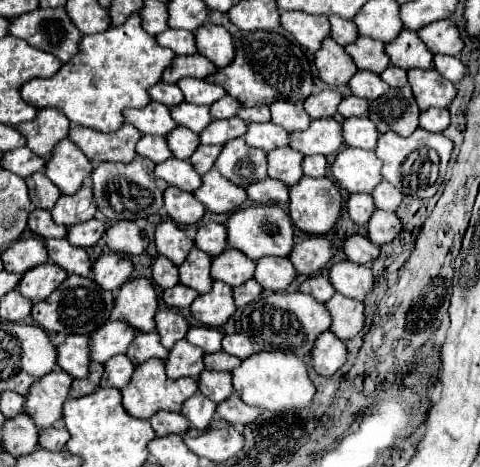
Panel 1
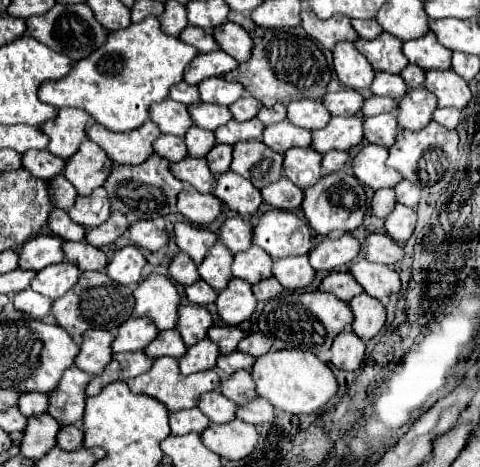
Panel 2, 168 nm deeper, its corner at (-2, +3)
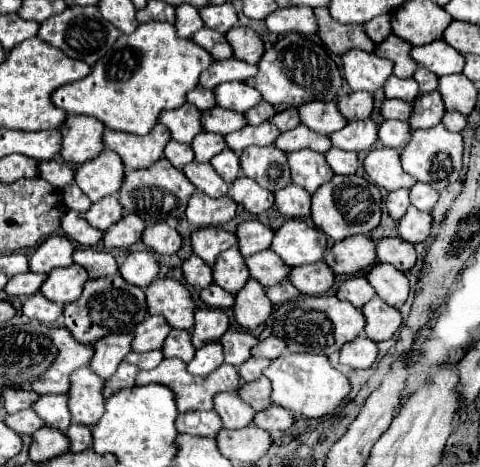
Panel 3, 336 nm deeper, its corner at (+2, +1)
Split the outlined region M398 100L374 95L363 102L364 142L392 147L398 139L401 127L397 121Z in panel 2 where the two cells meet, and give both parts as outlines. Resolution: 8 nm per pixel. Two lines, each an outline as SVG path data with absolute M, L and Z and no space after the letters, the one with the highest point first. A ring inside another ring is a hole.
M374 95L363 102L361 115L367 118L382 113L393 113L397 112L398 106L398 100L391 97Z
M396 112L364 118L365 143L389 148L398 139L399 132L401 132L401 127L398 125Z

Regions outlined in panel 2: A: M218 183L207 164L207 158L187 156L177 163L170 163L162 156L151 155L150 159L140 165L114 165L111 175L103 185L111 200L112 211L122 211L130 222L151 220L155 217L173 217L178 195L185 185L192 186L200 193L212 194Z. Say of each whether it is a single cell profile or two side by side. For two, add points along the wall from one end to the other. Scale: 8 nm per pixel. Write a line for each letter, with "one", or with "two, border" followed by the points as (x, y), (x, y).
A: two, border (172, 164), (169, 167), (170, 171), (185, 184)

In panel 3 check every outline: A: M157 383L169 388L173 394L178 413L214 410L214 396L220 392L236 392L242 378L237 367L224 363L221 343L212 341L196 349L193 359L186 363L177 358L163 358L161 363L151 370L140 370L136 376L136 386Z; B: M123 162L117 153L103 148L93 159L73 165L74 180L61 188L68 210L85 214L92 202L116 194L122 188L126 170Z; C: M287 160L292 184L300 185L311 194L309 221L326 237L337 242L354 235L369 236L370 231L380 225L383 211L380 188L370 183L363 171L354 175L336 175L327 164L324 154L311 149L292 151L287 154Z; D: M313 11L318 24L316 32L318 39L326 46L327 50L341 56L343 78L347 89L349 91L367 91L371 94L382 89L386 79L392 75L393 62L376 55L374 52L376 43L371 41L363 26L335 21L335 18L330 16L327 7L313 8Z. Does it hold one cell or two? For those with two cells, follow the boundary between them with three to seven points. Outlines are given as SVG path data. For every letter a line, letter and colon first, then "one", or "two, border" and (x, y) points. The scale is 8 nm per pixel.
A: two, border (223, 361), (205, 375), (190, 374), (185, 369), (186, 364)
B: two, border (74, 179), (77, 186), (92, 201)
C: two, border (334, 174), (323, 183), (312, 194)
D: two, border (373, 52), (354, 47), (349, 48), (340, 55)

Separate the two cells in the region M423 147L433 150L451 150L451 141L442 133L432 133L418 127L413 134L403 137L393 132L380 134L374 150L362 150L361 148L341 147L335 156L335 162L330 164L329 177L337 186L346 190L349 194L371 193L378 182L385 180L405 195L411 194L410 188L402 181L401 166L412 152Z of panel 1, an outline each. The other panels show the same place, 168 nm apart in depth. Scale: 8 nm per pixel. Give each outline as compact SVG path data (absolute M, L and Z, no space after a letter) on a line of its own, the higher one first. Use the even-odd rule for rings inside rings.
M421 127L406 137L391 131L380 134L374 151L382 162L382 180L389 182L405 195L411 194L410 188L402 181L401 166L409 154L423 147L433 148L433 150L451 150L451 141L447 140L442 133L432 133Z
M341 147L336 155L335 162L330 164L329 177L340 189L343 188L349 194L371 193L377 183L382 182L382 162L379 161L374 150Z

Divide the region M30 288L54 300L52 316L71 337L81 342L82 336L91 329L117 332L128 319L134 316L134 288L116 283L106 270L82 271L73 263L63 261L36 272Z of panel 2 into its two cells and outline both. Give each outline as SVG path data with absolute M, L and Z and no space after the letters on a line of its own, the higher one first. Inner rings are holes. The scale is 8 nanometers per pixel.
M63 261L36 272L30 288L33 288L36 293L57 300L77 286L79 276L79 267L73 263Z
M106 270L82 271L77 286L54 300L52 316L56 324L63 327L74 340L81 342L82 336L91 329L117 332L123 323L134 316L135 302L134 288L116 283Z

